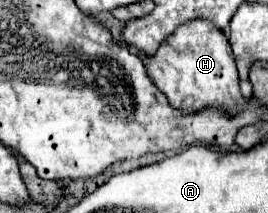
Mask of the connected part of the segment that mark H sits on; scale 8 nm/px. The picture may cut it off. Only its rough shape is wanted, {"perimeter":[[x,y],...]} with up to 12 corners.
{"perimeter":[[181,25],[143,63],[183,113],[247,103],[225,33]]}

